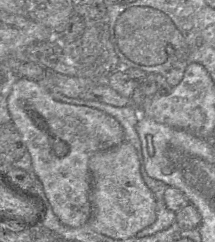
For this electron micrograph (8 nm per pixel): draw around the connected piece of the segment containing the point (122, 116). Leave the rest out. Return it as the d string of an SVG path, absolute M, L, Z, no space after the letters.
M51 92L51 94L52 97L58 101L74 105L93 107L114 117L123 128L124 140L135 147L142 164L141 141L136 130L136 124L140 119L139 107L132 104L124 107L116 107L99 101L67 97L58 92Z

